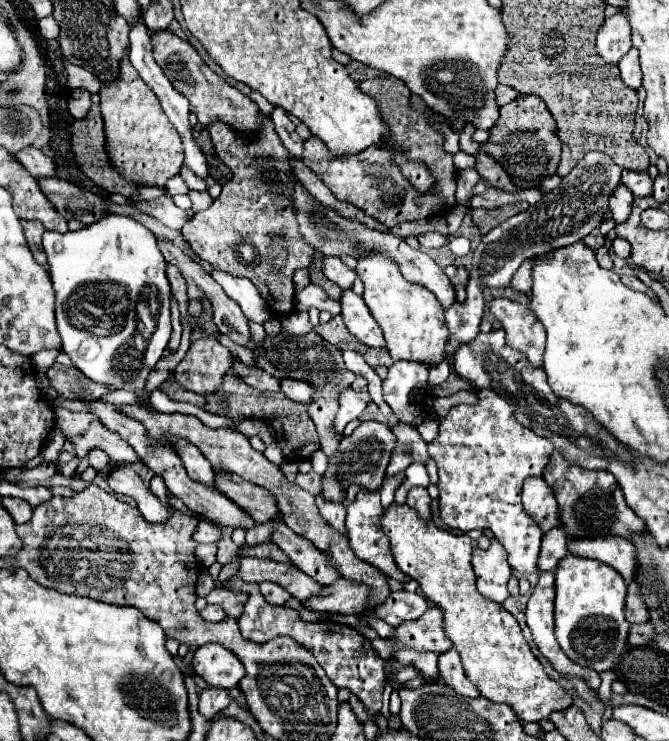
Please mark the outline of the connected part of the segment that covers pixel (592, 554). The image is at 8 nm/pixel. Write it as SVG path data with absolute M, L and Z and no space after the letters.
M595 536L595 540L569 540L567 550L575 556L593 558L615 568L627 582L635 578L635 546L621 536Z

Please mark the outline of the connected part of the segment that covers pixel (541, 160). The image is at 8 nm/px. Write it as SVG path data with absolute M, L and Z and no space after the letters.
M535 95L517 96L513 102L499 108L499 120L489 130L489 140L483 144L483 150L487 154L491 154L507 170L507 174L511 176L511 180L517 188L535 188L535 186L539 186L541 180L555 174L557 164L561 160L561 142L557 138L555 120L553 120L553 116L549 116L549 110L547 110L545 102Z

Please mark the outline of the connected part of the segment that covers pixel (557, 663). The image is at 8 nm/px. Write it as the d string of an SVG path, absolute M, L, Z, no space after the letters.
M543 572L543 574L541 574L541 578L539 578L539 582L537 582L537 586L535 586L535 590L533 590L529 602L527 602L527 610L525 610L527 626L531 628L531 634L533 634L533 640L535 640L537 648L539 648L539 652L549 660L549 664L551 664L557 672L561 672L563 676L581 678L589 688L597 690L599 684L601 684L601 678L597 676L597 672L591 670L591 668L583 668L583 666L575 664L573 660L569 660L569 658L563 654L563 650L561 650L561 646L559 646L559 642L557 642L557 638L555 638L555 618L553 618L555 584L553 584L553 582L555 582L555 574L553 574L553 572Z

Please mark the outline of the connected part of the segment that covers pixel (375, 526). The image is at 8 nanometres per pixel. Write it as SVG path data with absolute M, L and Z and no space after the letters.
M359 490L355 502L345 500L345 510L347 510L347 522L345 522L347 524L347 538L349 538L349 546L355 552L355 556L359 560L365 560L367 564L379 568L385 576L395 578L399 582L407 582L409 578L397 568L393 554L389 550L389 538L383 534L383 528L381 528L381 522L379 522L381 514L383 514L383 506L379 502L379 490L375 490L375 492Z

